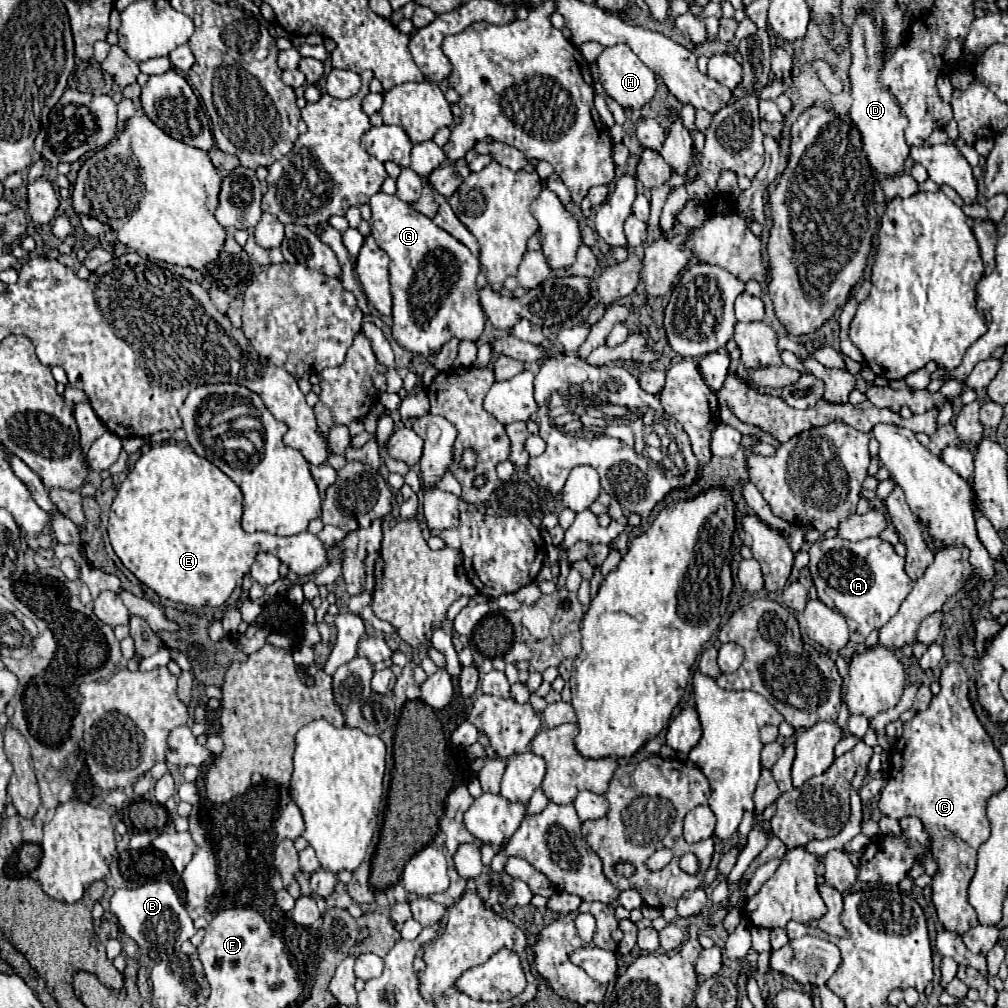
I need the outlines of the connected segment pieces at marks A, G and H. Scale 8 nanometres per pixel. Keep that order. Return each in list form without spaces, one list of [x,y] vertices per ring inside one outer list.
[[[842,537],[818,539],[810,547],[808,555],[808,567],[818,598],[844,615],[850,627],[852,643],[862,645],[874,629],[880,629],[898,611],[900,603],[914,585],[904,571],[904,557],[900,557],[894,547],[880,537],[870,537],[864,541],[844,541]]]
[[[380,191],[370,199],[370,207],[372,237],[390,257],[390,291],[394,299],[392,339],[422,357],[436,355],[452,337],[478,341],[486,323],[476,285],[480,261],[466,245],[426,215],[416,213],[396,195]]]
[[[612,45],[612,47],[606,47],[602,51],[602,55],[596,59],[596,63],[598,63],[598,71],[600,71],[600,83],[604,85],[604,89],[608,91],[608,95],[614,101],[618,101],[622,107],[640,109],[646,103],[650,103],[650,99],[654,97],[656,77],[636,57],[636,53],[632,53],[632,49],[628,49],[628,45]]]

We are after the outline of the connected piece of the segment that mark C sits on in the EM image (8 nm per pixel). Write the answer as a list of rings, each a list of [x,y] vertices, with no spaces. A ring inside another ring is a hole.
[[[958,663],[942,669],[940,693],[926,711],[904,723],[904,733],[894,745],[892,769],[880,791],[878,809],[888,817],[918,817],[932,837],[932,857],[938,871],[932,877],[932,903],[946,931],[964,935],[978,925],[968,903],[968,885],[976,871],[976,851],[990,837],[986,801],[1006,787],[1004,761],[990,735],[980,725],[968,699],[968,675]]]

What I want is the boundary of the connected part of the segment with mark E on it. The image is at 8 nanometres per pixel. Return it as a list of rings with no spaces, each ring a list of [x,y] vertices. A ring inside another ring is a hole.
[[[165,441],[162,443],[152,443],[152,449],[146,451],[134,465],[134,469],[128,473],[128,477],[124,479],[124,483],[118,487],[118,493],[114,497],[114,503],[110,507],[108,535],[116,555],[120,557],[120,561],[124,563],[126,569],[130,569],[144,585],[148,585],[150,589],[154,589],[160,597],[164,599],[170,599],[170,601],[178,601],[178,603],[186,603],[186,605],[192,605],[192,607],[204,607],[204,605],[210,605],[210,607],[218,607],[222,605],[230,593],[234,591],[234,587],[242,581],[242,577],[250,571],[250,565],[254,563],[256,555],[258,553],[274,553],[282,563],[288,565],[288,569],[300,577],[306,577],[306,575],[312,575],[314,571],[318,571],[324,561],[326,561],[326,547],[320,543],[320,539],[308,531],[304,533],[298,533],[298,535],[290,535],[290,537],[281,537],[278,535],[271,535],[266,532],[246,533],[242,529],[241,519],[243,513],[243,495],[240,491],[240,487],[234,483],[234,481],[228,481],[228,477],[224,477],[224,473],[220,473],[220,469],[216,469],[216,465],[212,465],[210,461],[206,461],[204,457],[198,457],[187,442]]]

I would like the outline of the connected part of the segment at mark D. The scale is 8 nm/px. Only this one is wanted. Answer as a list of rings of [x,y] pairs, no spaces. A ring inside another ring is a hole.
[[[860,13],[850,31],[850,51],[852,51],[852,67],[850,67],[850,85],[852,85],[852,107],[850,117],[854,125],[862,133],[864,151],[872,169],[882,177],[894,177],[904,173],[906,159],[910,157],[910,147],[904,141],[904,129],[908,119],[902,113],[896,97],[888,93],[886,87],[880,85],[880,69],[882,69],[882,51],[886,43],[882,37],[882,27],[868,13]]]

